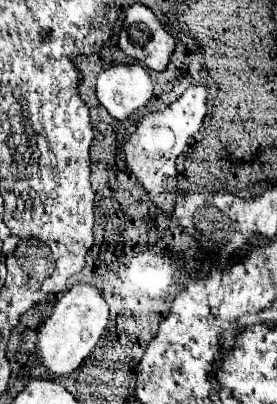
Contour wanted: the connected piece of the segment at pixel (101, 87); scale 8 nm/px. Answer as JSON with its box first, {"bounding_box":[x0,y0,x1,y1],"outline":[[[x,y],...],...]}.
{"bounding_box":[98,65,152,119],"outline":[[[114,65],[98,75],[98,101],[114,119],[128,119],[152,97],[148,71],[134,65]]]}

